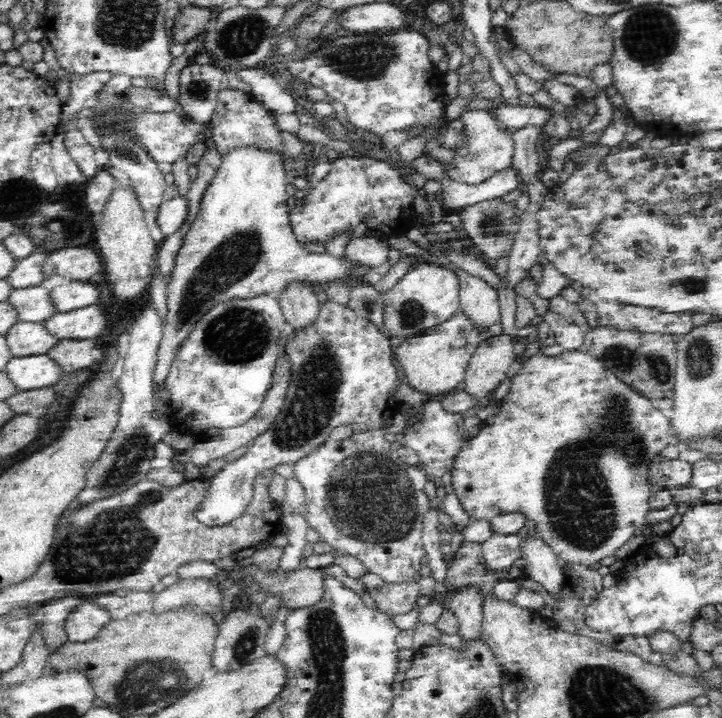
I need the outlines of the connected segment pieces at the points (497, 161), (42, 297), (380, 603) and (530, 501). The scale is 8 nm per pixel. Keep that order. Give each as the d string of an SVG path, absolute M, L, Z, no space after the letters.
M474 108L464 111L461 116L464 119L464 131L468 133L468 143L461 147L457 154L457 164L454 167L444 167L448 179L464 182L465 184L480 184L482 180L492 177L494 172L500 172L502 168L512 165L514 154L514 142L512 132L502 127L494 116L493 109Z
M44 286L14 289L8 301L18 310L20 321L44 323L59 313L52 291Z
M370 571L363 572L360 580L374 598L378 609L391 617L406 614L414 609L415 600L421 594L414 577L400 582L388 582Z
M582 349L562 352L556 356L537 352L523 362L520 370L511 379L511 386L502 399L500 411L492 418L492 424L483 424L477 436L463 443L460 452L455 456L456 462L452 468L452 487L454 487L454 492L458 495L460 503L464 505L464 509L470 513L472 521L490 520L493 516L509 512L526 513L526 518L535 522L535 534L550 545L562 565L568 563L572 565L596 564L596 562L604 560L606 556L613 555L632 536L641 534L646 514L651 510L649 498L654 489L650 484L650 469L648 468L659 452L671 443L672 437L669 418L664 416L662 410L658 409L655 400L618 379L610 369L604 366L601 360L590 356Z

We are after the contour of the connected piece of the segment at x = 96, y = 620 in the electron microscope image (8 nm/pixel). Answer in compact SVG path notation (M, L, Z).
M90 599L82 602L68 614L65 632L72 643L88 643L111 619L106 610L98 608Z

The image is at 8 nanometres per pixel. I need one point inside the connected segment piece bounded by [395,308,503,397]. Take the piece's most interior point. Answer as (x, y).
(435, 361)

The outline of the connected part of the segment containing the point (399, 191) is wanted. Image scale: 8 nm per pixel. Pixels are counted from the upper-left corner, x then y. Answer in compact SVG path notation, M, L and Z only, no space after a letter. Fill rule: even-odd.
M354 152L342 155L331 161L331 164L330 173L314 189L310 189L291 212L291 224L298 243L325 244L330 235L346 232L346 230L352 230L352 235L368 235L378 239L388 239L397 234L406 234L412 228L416 216L412 200L421 191L414 188L406 176L400 175L400 170L395 166L372 157L357 157Z

